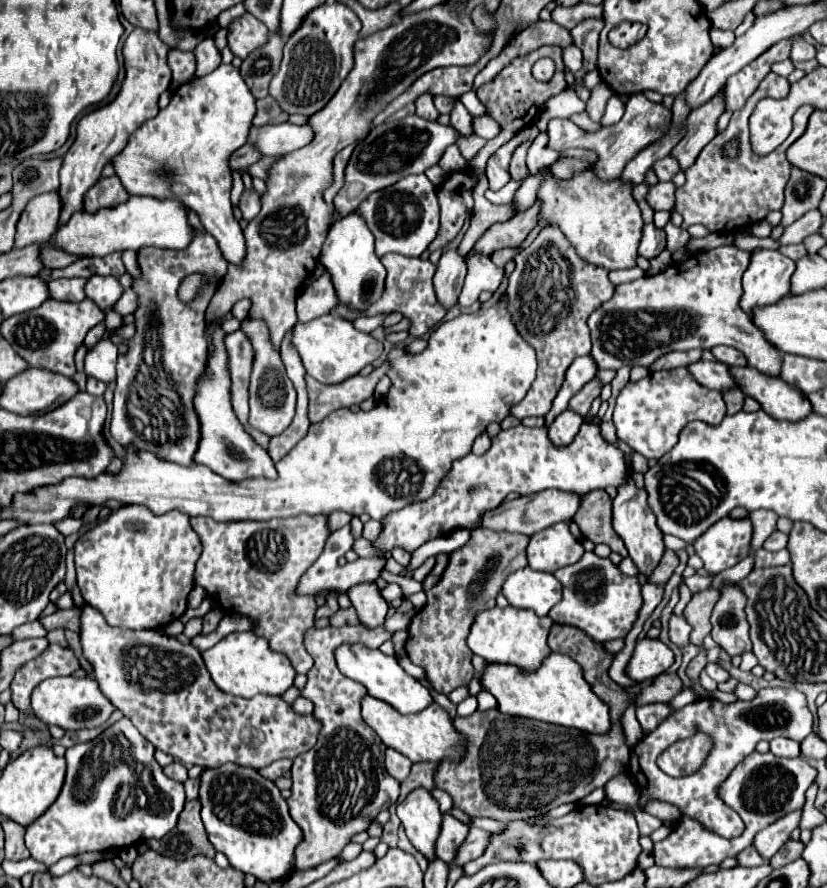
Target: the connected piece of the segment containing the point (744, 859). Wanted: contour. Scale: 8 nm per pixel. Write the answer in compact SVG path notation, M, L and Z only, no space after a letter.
M750 846L748 850L742 850L742 854L738 854L738 862L742 866L758 866L758 864L764 864L764 862L770 862L770 860L764 860L754 846Z

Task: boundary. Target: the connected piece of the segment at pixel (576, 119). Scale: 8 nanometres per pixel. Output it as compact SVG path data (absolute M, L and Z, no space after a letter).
M582 112L582 114L574 114L572 118L570 118L574 124L578 124L580 128L584 128L586 132L596 132L600 126L598 124L594 124L588 116L586 116L586 112Z

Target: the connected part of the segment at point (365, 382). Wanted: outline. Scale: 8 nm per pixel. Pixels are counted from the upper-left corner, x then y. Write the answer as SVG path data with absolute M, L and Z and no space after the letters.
M384 362L380 368L376 368L370 376L356 376L348 378L348 382L340 382L336 386L324 386L310 376L306 376L308 384L308 418L312 424L322 422L328 414L340 408L352 408L358 406L362 400L370 398L374 394L374 386L378 380L386 374L388 362Z

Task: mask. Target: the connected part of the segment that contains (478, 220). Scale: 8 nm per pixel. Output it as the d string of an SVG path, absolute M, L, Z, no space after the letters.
M484 173L478 175L478 186L474 188L474 210L470 216L470 228L466 230L462 242L460 242L460 254L468 254L476 240L496 222L506 222L514 216L514 202L496 206L484 198L484 193L488 189L488 180Z

